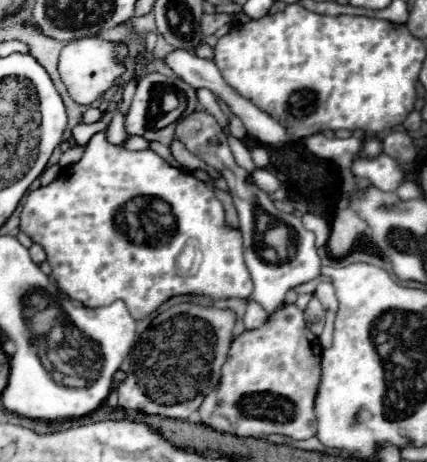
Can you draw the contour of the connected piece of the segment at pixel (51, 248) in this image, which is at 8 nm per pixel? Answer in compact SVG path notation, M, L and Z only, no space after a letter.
M99 131L89 139L89 143L85 147L85 155L81 157L79 163L61 169L59 177L53 183L49 183L47 187L39 187L27 195L23 211L21 211L19 229L23 233L27 233L33 239L33 243L39 243L45 249L49 265L51 265L51 275L55 277L59 289L67 297L83 303L85 307L103 307L103 305L109 305L109 303L121 299L127 303L127 309L131 311L131 315L135 319L143 319L149 313L153 313L161 303L165 303L169 297L175 297L175 295L193 293L193 295L209 295L213 299L225 299L225 297L245 299L251 295L251 289L253 289L249 271L247 271L245 261L243 261L243 245L241 245L239 231L229 229L225 225L225 211L223 211L223 205L213 195L213 189L205 181L197 179L193 173L189 173L181 167L173 167L169 161L165 161L163 157L159 157L151 149L127 151L125 147L111 145L105 137L105 131Z

